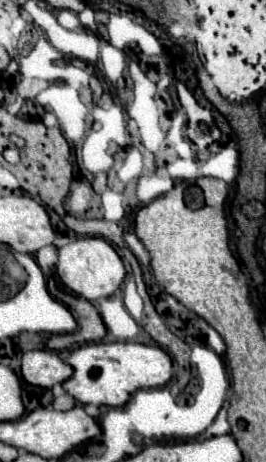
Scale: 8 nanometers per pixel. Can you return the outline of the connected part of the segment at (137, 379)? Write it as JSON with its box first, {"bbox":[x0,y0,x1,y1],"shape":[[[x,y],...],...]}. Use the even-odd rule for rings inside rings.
{"bbox":[62,343,172,407],"shape":[[[86,343],[70,351],[66,363],[74,369],[72,377],[62,387],[82,405],[122,407],[136,389],[162,387],[172,377],[172,359],[158,345],[140,343]]]}

